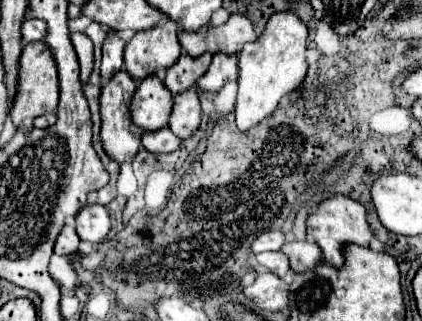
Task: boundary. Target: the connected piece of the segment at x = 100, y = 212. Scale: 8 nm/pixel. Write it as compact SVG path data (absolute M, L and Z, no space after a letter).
M86 204L76 214L76 232L80 240L88 240L92 244L102 242L110 232L110 216L108 210L100 204Z

